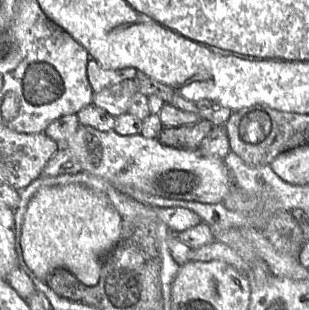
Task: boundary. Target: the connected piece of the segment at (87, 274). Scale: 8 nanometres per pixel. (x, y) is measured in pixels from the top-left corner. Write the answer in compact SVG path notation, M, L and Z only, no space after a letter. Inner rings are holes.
M65 184L61 186L50 186L39 189L31 198L24 215L24 221L21 231L21 249L23 258L34 274L44 282L47 275L56 268L65 268L71 271L82 283L88 286L94 286L99 282L102 261L104 257L116 246L121 237L122 218L114 205L111 203L105 193L99 192L91 187L82 184Z

